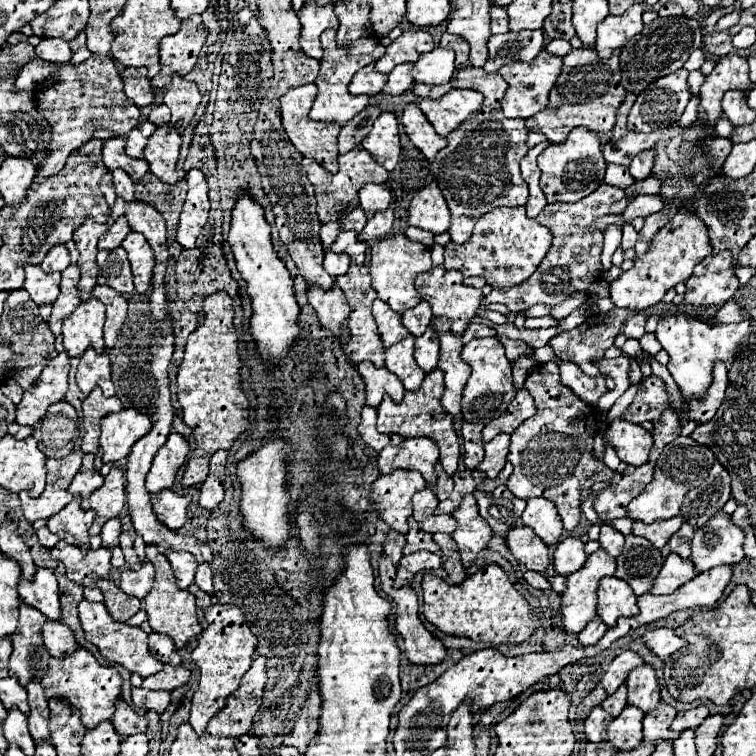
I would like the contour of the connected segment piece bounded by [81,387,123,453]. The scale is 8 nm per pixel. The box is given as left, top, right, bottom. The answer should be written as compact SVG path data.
M95 387L81 403L81 413L83 413L83 443L81 451L83 453L97 453L99 449L99 421L111 413L111 411L121 411L123 405L119 397L105 397L99 387Z

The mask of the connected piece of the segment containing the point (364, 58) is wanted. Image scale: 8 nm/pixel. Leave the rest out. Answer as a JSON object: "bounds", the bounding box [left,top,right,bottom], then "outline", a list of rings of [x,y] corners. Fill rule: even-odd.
{"bounds":[309,29,385,127],"outline":[[[327,29],[323,35],[321,35],[321,45],[323,45],[323,61],[321,61],[321,71],[315,79],[315,85],[319,87],[319,93],[313,101],[313,107],[311,107],[311,113],[309,117],[313,121],[323,121],[323,123],[339,123],[341,127],[351,121],[355,115],[359,115],[367,105],[369,105],[369,97],[367,95],[351,95],[349,93],[349,83],[353,79],[353,75],[369,65],[371,61],[377,61],[383,53],[385,53],[385,47],[379,43],[379,39],[359,39],[359,41],[353,41],[351,45],[337,45],[335,43],[335,31],[333,29]]]}

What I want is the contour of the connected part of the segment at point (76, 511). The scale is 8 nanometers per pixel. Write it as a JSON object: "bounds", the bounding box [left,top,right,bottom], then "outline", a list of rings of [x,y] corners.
{"bounds":[47,499,95,551],"outline":[[[73,499],[67,507],[61,509],[61,513],[55,513],[47,519],[47,529],[55,535],[59,535],[63,541],[81,547],[83,551],[89,551],[89,527],[95,521],[95,511],[81,509],[83,499]]]}

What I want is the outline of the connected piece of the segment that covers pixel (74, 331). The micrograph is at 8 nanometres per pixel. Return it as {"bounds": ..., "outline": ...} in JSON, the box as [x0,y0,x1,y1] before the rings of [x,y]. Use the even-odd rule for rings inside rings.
{"bounds":[63,299,105,357],"outline":[[[97,299],[79,303],[73,315],[63,319],[63,347],[69,357],[81,357],[91,345],[103,351],[105,307]]]}

